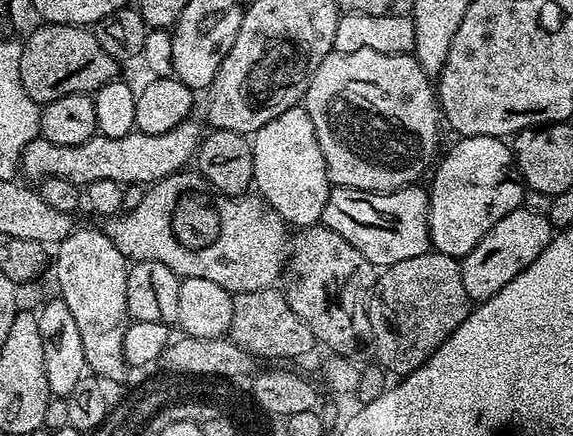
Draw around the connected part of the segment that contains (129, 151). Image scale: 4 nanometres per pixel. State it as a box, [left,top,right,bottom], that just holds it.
[18,119,205,187]

